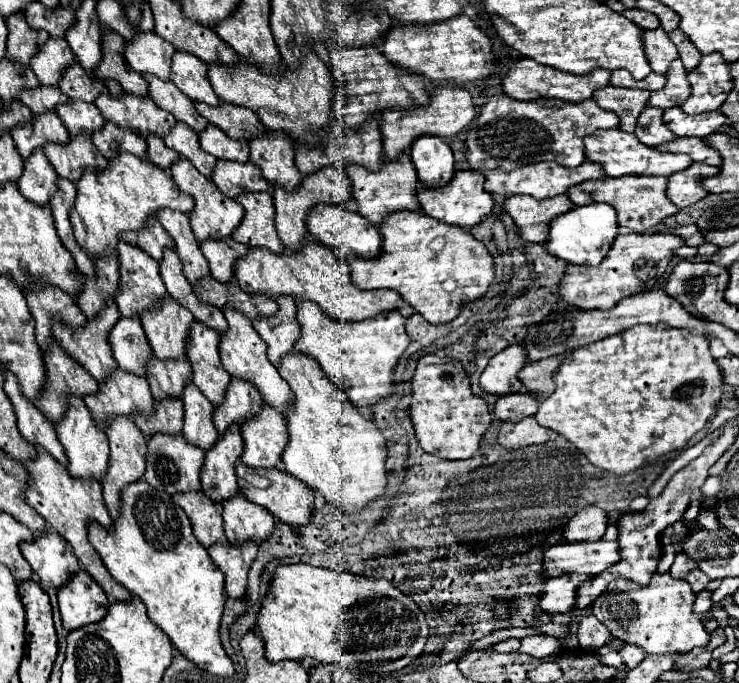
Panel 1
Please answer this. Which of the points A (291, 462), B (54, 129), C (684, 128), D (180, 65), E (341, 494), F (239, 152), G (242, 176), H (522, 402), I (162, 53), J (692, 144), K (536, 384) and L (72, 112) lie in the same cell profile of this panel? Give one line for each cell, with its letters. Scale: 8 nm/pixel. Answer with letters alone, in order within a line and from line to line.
A E
B
C
D
F
G
H
I
J
K
L

